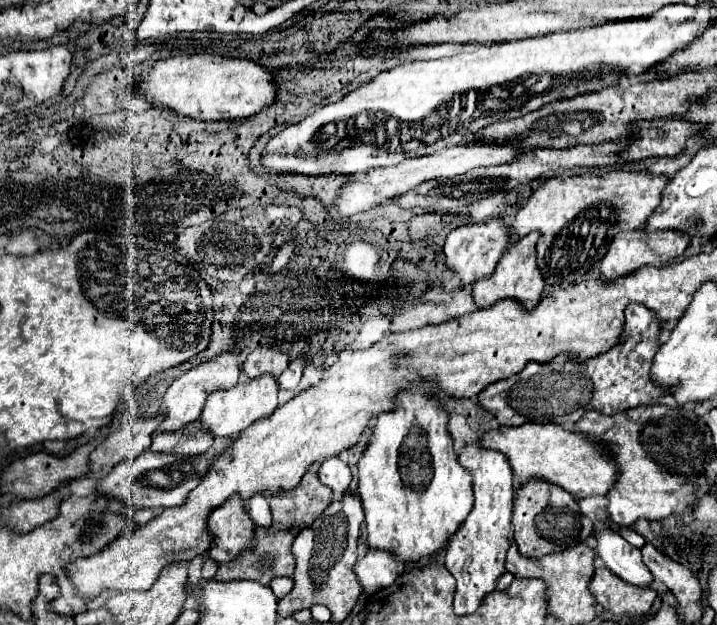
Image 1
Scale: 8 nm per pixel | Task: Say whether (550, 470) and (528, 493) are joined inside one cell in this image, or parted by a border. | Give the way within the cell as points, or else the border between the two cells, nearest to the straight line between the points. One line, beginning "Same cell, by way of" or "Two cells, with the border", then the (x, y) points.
Two cells, with the border (515, 487), (519, 487), (526, 483), (528, 479), (538, 476), (540, 479), (551, 482), (551, 484), (557, 484), (557, 486), (564, 488), (568, 492)

